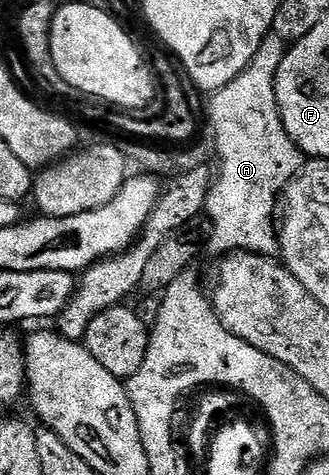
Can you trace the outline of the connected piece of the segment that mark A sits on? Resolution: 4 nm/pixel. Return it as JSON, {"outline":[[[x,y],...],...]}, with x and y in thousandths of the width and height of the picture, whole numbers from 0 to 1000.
{"outline":[[[799,76],[790,105],[766,114],[766,131],[693,181],[635,204],[650,312],[675,352],[647,373],[620,440],[638,463],[641,533],[775,531],[784,539],[830,541],[848,528],[839,440],[869,385],[924,343],[924,324],[888,299],[875,274],[863,274],[833,187],[833,160],[851,131],[863,131],[872,99],[872,86],[848,76]]]}

